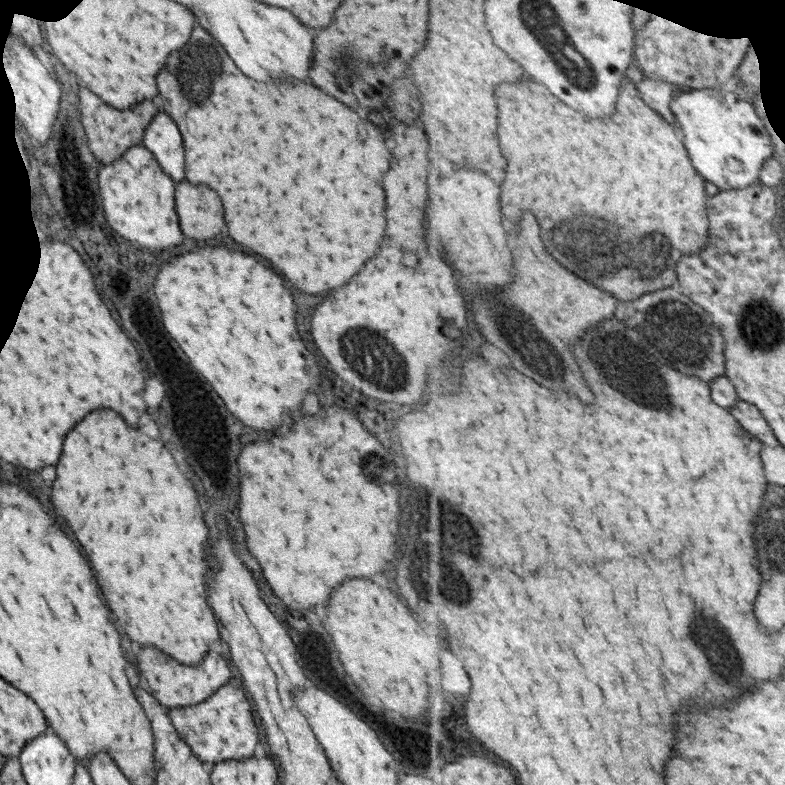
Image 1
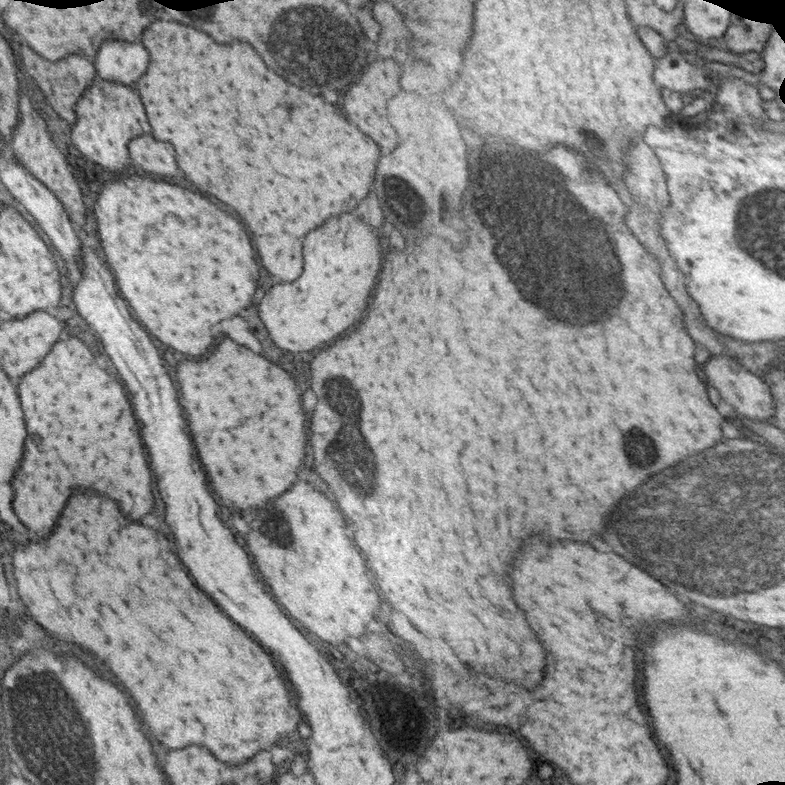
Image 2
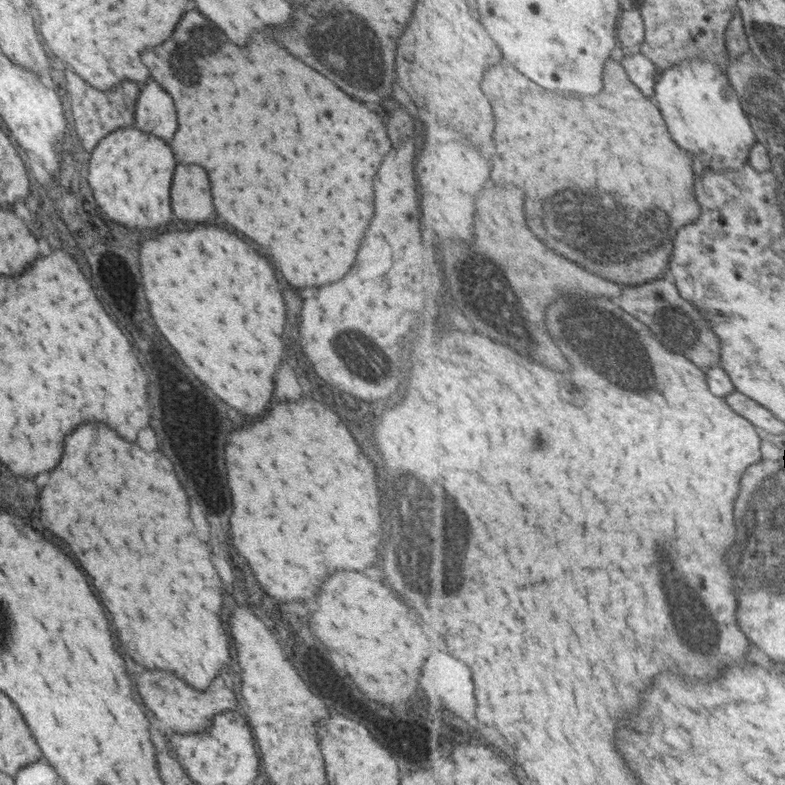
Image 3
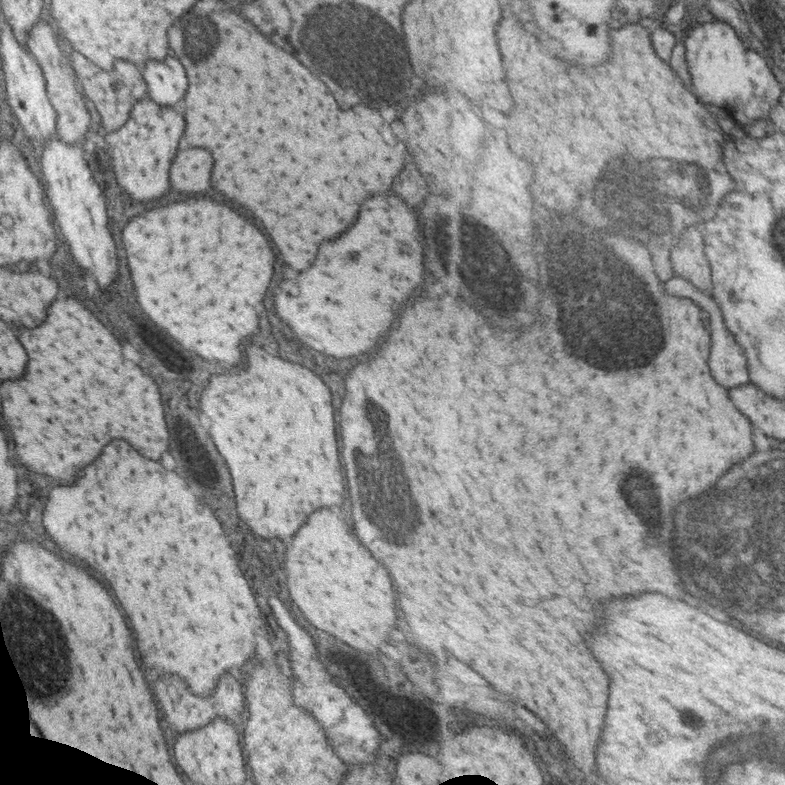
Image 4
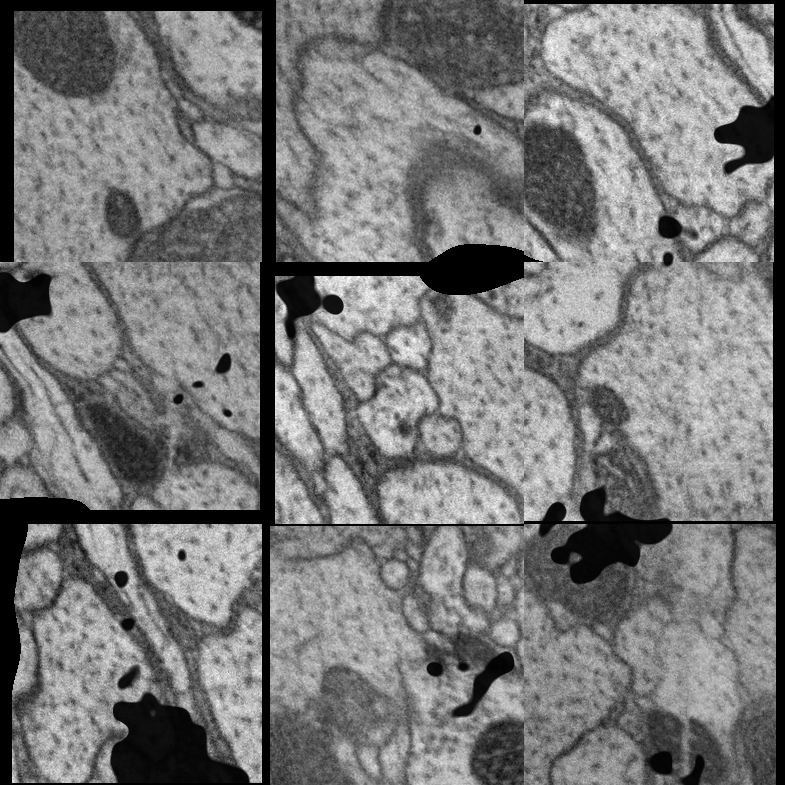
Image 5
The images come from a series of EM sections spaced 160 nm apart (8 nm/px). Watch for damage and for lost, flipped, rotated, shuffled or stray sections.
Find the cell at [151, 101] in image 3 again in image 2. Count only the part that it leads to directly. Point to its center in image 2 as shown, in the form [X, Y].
[123, 62]

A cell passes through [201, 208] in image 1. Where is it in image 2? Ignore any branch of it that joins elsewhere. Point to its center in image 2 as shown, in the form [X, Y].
[158, 158]

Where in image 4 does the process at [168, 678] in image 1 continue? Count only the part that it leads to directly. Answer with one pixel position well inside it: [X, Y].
[184, 713]

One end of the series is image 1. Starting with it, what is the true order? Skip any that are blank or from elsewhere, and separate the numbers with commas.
1, 3, 4, 5, 2

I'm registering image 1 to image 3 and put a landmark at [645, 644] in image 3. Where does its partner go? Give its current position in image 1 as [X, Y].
[652, 639]

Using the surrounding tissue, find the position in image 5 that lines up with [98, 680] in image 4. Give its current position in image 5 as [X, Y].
[608, 182]

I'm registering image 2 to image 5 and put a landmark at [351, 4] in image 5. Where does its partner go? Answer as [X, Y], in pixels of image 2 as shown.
[602, 528]

